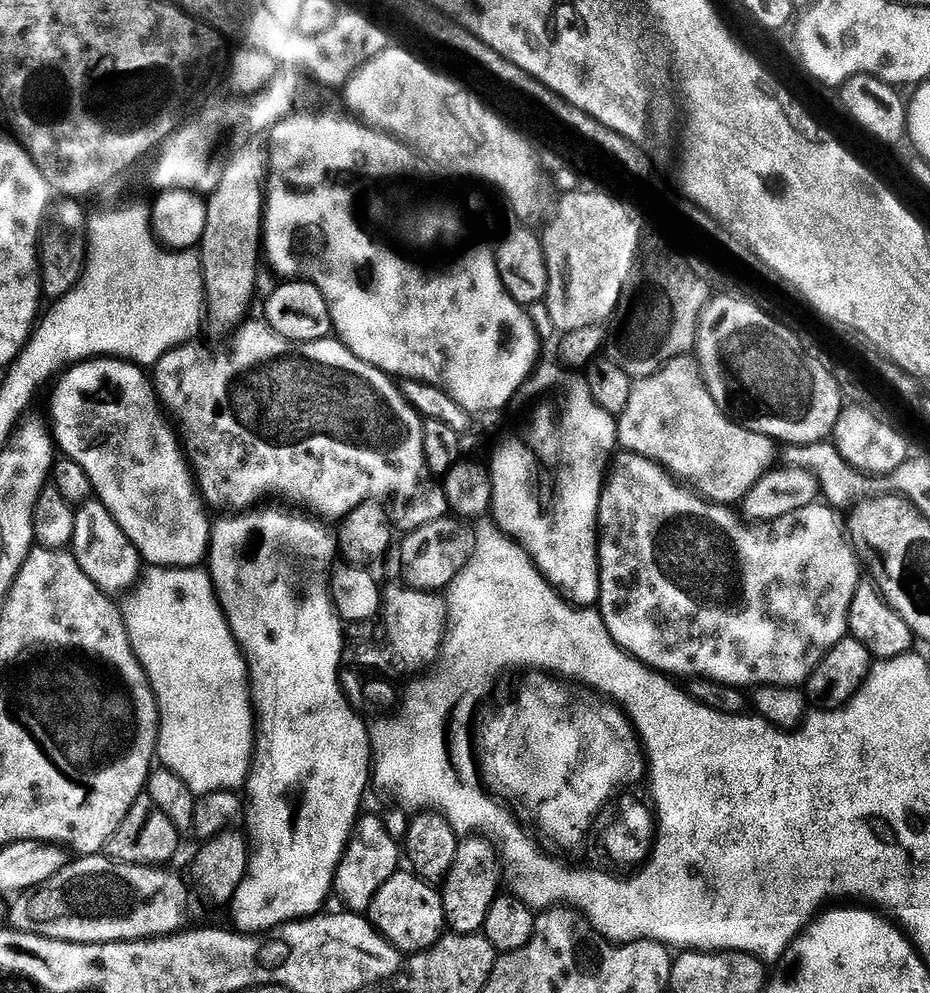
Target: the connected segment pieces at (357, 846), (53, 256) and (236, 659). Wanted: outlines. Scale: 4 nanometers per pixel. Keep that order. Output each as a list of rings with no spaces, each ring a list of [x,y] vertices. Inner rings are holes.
[[[361,815],[356,821],[354,835],[348,842],[348,848],[340,859],[340,865],[336,868],[335,895],[340,895],[340,900],[345,909],[357,914],[369,911],[382,886],[390,882],[395,872],[401,871],[402,848],[396,845],[394,837],[388,833],[388,828],[376,816]]]
[[[60,198],[51,205],[40,234],[40,279],[42,292],[49,301],[60,300],[70,294],[84,277],[88,261],[88,218],[89,213],[79,199]]]
[[[157,567],[149,574],[136,606],[126,612],[132,649],[148,675],[148,681],[156,695],[156,703],[160,705],[159,763],[178,774],[178,778],[182,778],[182,782],[190,786],[197,798],[209,796],[211,792],[243,789],[252,770],[254,745],[258,740],[253,693],[248,690],[232,692],[231,686],[224,684],[224,672],[230,671],[232,664],[243,665],[244,654],[220,608],[216,585],[213,584],[211,575],[207,571],[200,571],[204,570],[197,567]]]

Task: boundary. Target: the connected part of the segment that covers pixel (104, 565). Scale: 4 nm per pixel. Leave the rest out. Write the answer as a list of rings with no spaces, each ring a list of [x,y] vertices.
[[[93,498],[88,504],[82,505],[76,512],[74,538],[70,545],[70,552],[76,557],[78,566],[82,566],[84,573],[100,587],[103,592],[117,594],[132,588],[140,576],[142,557],[140,551],[130,542],[130,538],[118,526],[118,522],[101,504],[99,499]]]

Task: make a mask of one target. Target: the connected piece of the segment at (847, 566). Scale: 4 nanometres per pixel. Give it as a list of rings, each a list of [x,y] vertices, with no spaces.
[[[621,451],[621,452],[620,452],[620,453],[619,453],[619,455],[617,455],[617,456],[616,456],[616,457],[615,457],[615,459],[613,459],[613,460],[612,460],[612,461],[611,461],[611,464],[610,464],[610,471],[609,471],[609,473],[608,473],[608,475],[607,475],[607,477],[606,477],[606,479],[605,479],[605,481],[604,481],[604,492],[603,492],[603,494],[602,494],[602,495],[601,495],[601,496],[600,496],[600,519],[599,519],[599,521],[598,521],[598,547],[599,547],[599,550],[600,550],[600,598],[599,598],[599,601],[598,601],[598,611],[599,611],[599,613],[600,613],[600,616],[601,616],[601,617],[602,617],[602,618],[603,618],[603,619],[604,619],[604,621],[605,621],[605,622],[606,622],[606,630],[610,630],[610,634],[611,634],[611,635],[612,635],[612,637],[613,637],[613,638],[614,638],[614,642],[615,642],[615,643],[616,643],[616,644],[619,644],[619,645],[620,645],[620,647],[621,647],[621,648],[623,648],[623,649],[624,649],[624,651],[626,651],[626,652],[628,652],[628,653],[629,653],[629,654],[631,654],[631,656],[633,656],[633,657],[634,657],[634,658],[635,658],[635,659],[636,659],[636,660],[641,660],[641,662],[643,662],[643,663],[644,663],[644,664],[647,664],[647,665],[648,665],[648,667],[649,667],[649,668],[654,668],[654,669],[656,669],[656,671],[657,671],[657,672],[662,672],[662,673],[665,673],[665,674],[667,674],[667,675],[668,675],[668,676],[669,676],[669,677],[672,677],[672,678],[681,678],[681,677],[680,677],[680,676],[701,676],[701,678],[702,678],[702,679],[704,679],[704,680],[713,680],[713,682],[714,682],[714,683],[716,683],[716,684],[728,684],[728,685],[724,685],[724,686],[731,686],[731,687],[732,687],[732,688],[733,688],[733,689],[736,689],[736,690],[745,690],[745,689],[744,689],[744,688],[748,688],[748,687],[750,687],[750,688],[749,688],[749,689],[751,689],[751,688],[752,688],[752,687],[753,687],[753,686],[779,686],[779,687],[781,687],[781,688],[790,688],[790,687],[793,687],[793,686],[804,686],[804,685],[807,685],[807,683],[808,683],[808,680],[809,680],[809,678],[810,678],[810,677],[811,677],[811,676],[812,676],[812,672],[813,672],[813,671],[814,671],[814,670],[815,670],[815,669],[816,669],[816,667],[818,667],[818,666],[819,666],[819,665],[820,665],[820,660],[821,660],[821,658],[822,658],[822,657],[823,657],[823,656],[824,656],[824,653],[825,653],[825,652],[827,652],[827,651],[828,651],[828,649],[829,649],[829,648],[832,648],[832,647],[834,647],[834,645],[836,645],[836,643],[837,643],[837,642],[838,642],[838,641],[839,641],[839,640],[842,640],[842,639],[845,639],[845,637],[847,637],[847,636],[848,636],[848,635],[849,635],[849,631],[848,631],[848,615],[849,615],[849,614],[850,614],[850,602],[854,602],[854,594],[855,594],[855,593],[856,593],[856,587],[858,587],[858,585],[859,585],[859,584],[861,584],[861,583],[862,583],[862,576],[860,576],[860,568],[859,568],[859,566],[858,566],[858,564],[857,564],[857,563],[859,563],[859,561],[858,561],[858,557],[857,557],[857,555],[856,555],[856,553],[855,553],[855,551],[854,551],[854,550],[853,550],[853,548],[852,548],[852,546],[851,546],[851,545],[850,545],[850,542],[849,542],[849,539],[848,539],[848,538],[847,538],[847,537],[846,537],[846,532],[845,532],[845,529],[844,529],[844,528],[843,528],[843,527],[842,527],[842,522],[841,522],[841,519],[840,519],[840,522],[839,522],[839,520],[838,520],[838,519],[837,519],[837,518],[836,518],[836,512],[837,512],[837,509],[836,509],[836,508],[835,508],[835,507],[832,507],[832,506],[829,506],[829,505],[828,505],[828,504],[827,504],[827,503],[824,503],[824,502],[815,502],[815,503],[813,503],[813,504],[810,504],[810,505],[808,505],[808,506],[803,506],[803,508],[801,508],[801,509],[798,509],[798,510],[794,510],[794,512],[793,512],[793,513],[788,513],[788,514],[786,514],[786,515],[785,515],[785,516],[784,516],[784,517],[779,517],[779,518],[777,518],[777,520],[774,520],[774,521],[771,521],[771,522],[752,522],[752,523],[749,523],[749,521],[748,521],[748,520],[747,520],[747,519],[745,519],[745,517],[744,517],[744,516],[743,516],[743,515],[741,515],[741,513],[740,513],[740,512],[739,512],[739,511],[737,511],[737,509],[736,509],[736,508],[735,508],[735,507],[732,507],[732,506],[725,506],[725,505],[723,505],[723,504],[714,504],[714,503],[712,503],[712,501],[711,501],[711,500],[706,500],[706,499],[704,499],[704,497],[703,497],[703,496],[701,496],[701,495],[699,495],[699,494],[697,494],[697,493],[696,493],[696,492],[695,492],[695,491],[693,491],[693,489],[691,489],[691,488],[689,488],[689,487],[687,487],[687,486],[685,486],[685,485],[684,485],[684,484],[683,484],[683,483],[681,483],[681,481],[679,481],[679,480],[677,480],[677,479],[676,479],[676,477],[675,477],[675,476],[673,476],[673,475],[672,475],[672,473],[671,473],[671,472],[667,472],[667,471],[666,471],[666,469],[664,469],[664,467],[662,467],[662,465],[661,465],[661,464],[656,464],[656,463],[654,463],[654,462],[653,462],[653,460],[647,460],[647,459],[646,459],[646,458],[642,458],[642,457],[641,457],[641,456],[639,456],[639,455],[638,455],[638,454],[634,454],[634,453],[633,453],[633,452],[626,452],[626,451]]]

